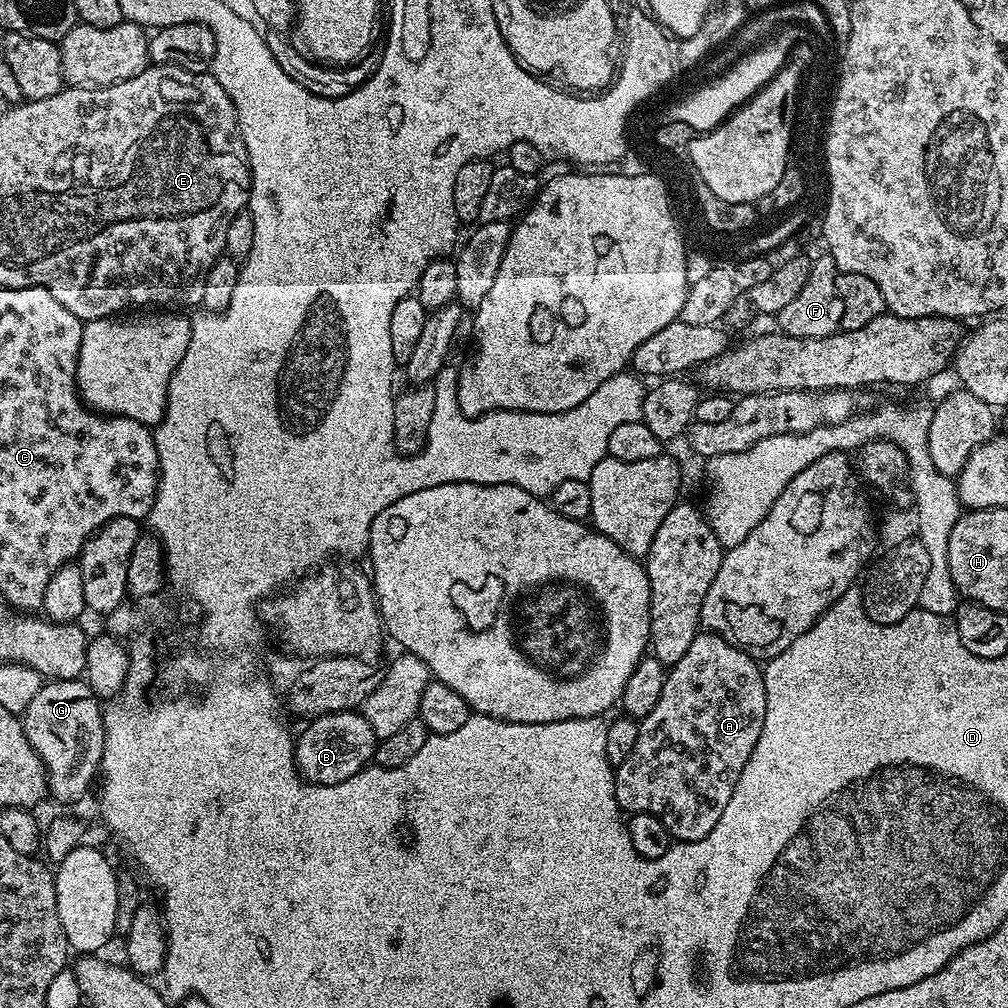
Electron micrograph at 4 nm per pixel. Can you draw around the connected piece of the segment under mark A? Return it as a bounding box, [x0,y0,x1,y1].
[615,630,766,842]

